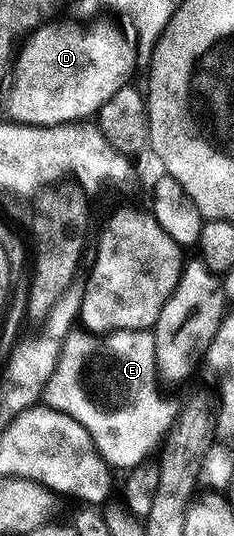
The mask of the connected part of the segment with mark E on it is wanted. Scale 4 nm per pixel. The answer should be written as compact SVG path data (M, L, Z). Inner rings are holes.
M117 329L106 335L75 331L63 342L63 351L47 381L45 401L50 408L77 419L89 431L108 465L130 471L164 444L163 436L167 432L168 436L176 424L175 405L163 398L159 385L161 378L150 330Z

